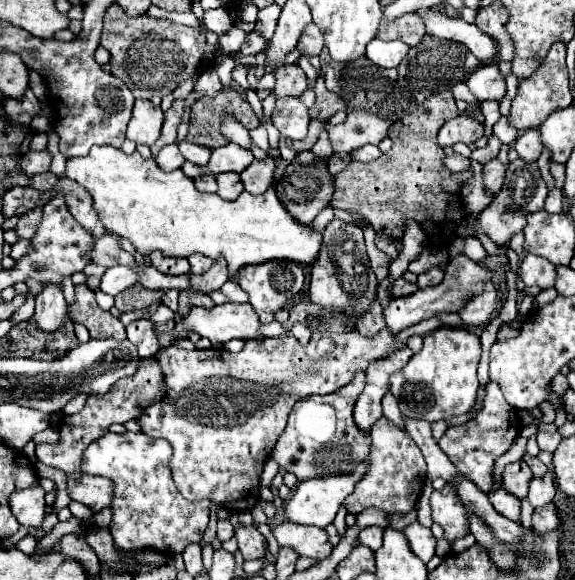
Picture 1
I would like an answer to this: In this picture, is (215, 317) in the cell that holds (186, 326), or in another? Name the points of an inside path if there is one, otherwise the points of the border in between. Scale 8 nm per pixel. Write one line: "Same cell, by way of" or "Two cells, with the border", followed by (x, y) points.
Same cell, by way of (200, 321)

